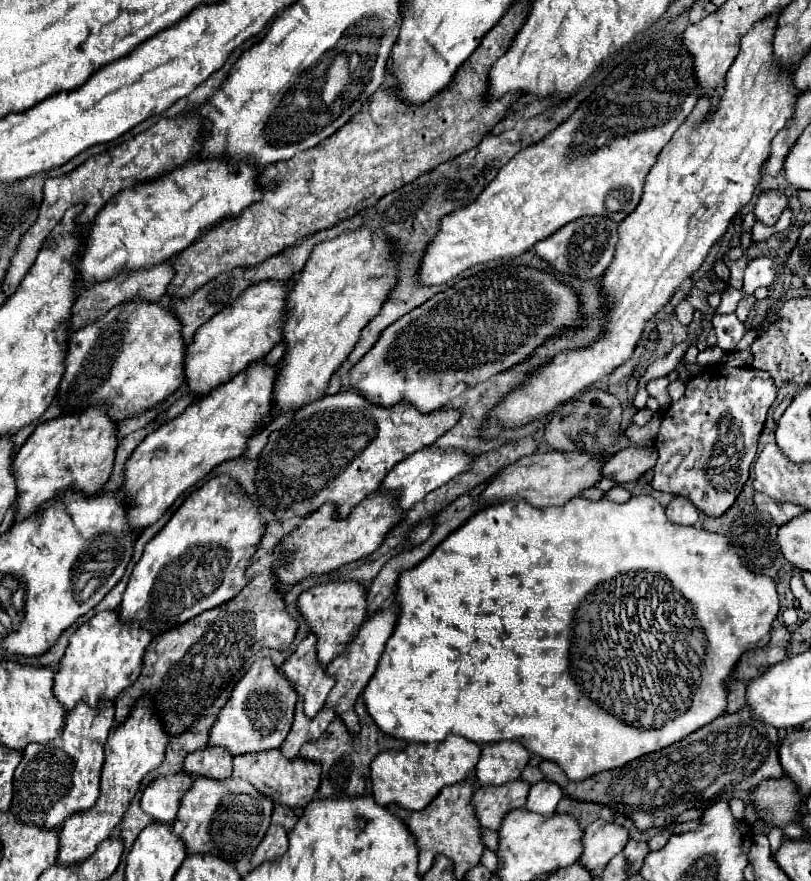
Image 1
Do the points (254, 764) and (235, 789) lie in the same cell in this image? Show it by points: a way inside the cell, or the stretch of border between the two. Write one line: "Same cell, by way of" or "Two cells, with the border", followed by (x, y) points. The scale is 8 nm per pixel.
Two cells, with the border (231, 777), (247, 780), (258, 792), (269, 797), (275, 805)

